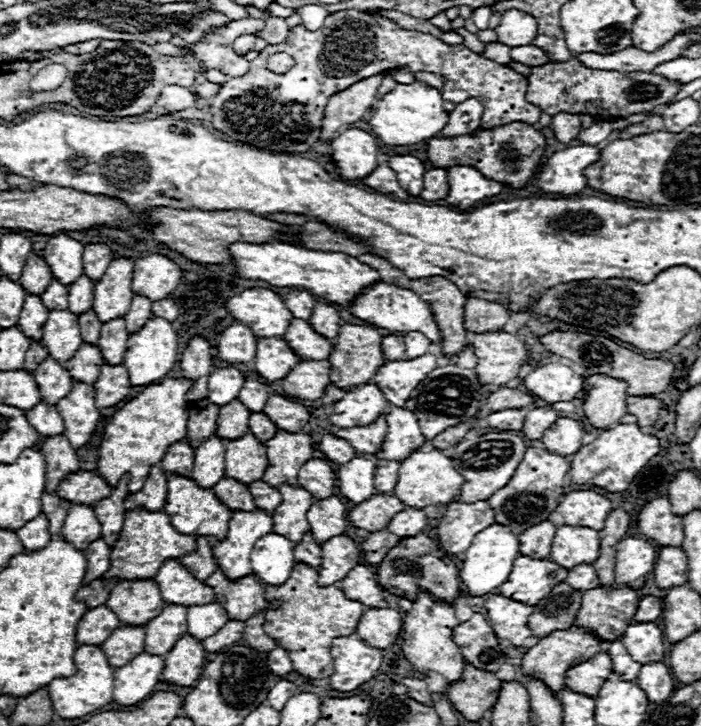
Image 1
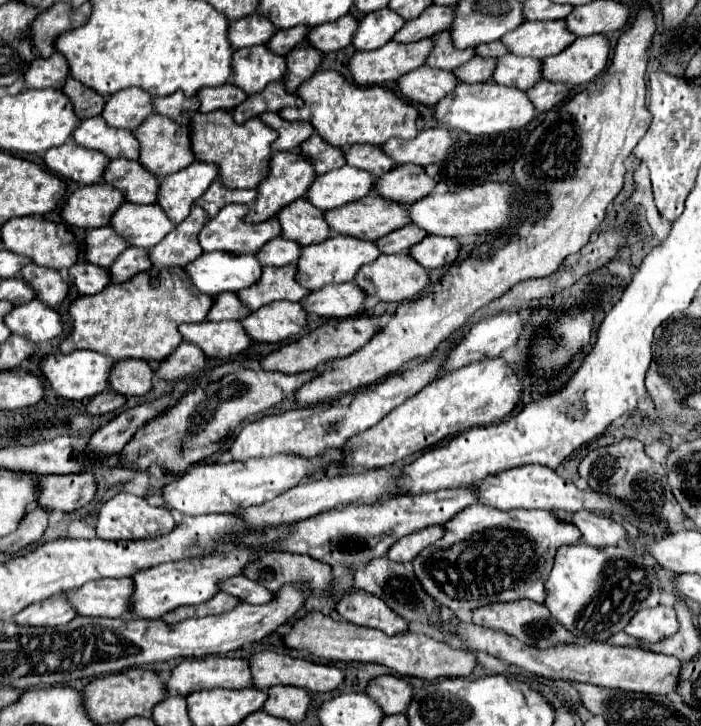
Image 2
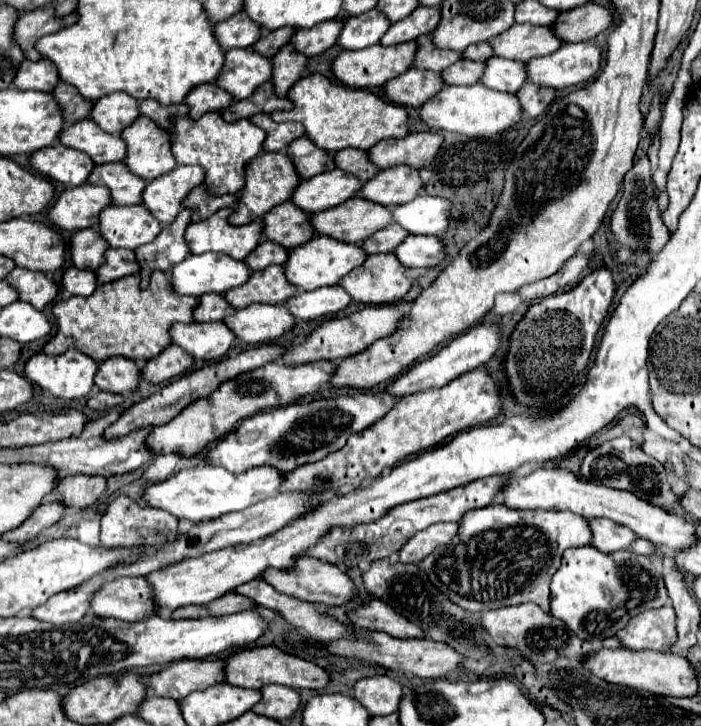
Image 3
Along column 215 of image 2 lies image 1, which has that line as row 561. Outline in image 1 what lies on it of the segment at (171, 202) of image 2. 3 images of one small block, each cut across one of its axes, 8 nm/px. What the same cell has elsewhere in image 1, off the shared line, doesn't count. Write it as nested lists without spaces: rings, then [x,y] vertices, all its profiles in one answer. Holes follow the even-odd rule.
[[[174,558],[162,564],[154,580],[158,582],[162,598],[168,604],[196,606],[196,604],[208,604],[214,600],[214,590],[204,582],[196,580],[192,572]]]

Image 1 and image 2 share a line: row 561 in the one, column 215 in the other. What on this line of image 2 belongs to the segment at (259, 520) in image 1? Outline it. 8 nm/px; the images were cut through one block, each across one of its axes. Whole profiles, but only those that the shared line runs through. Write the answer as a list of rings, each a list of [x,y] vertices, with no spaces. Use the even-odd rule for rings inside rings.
[[[228,204],[224,206],[218,216],[214,216],[212,220],[208,220],[204,224],[204,228],[198,234],[198,242],[202,246],[204,252],[228,252],[228,254],[256,254],[268,240],[278,236],[278,222],[276,218],[270,218],[268,222],[260,222],[260,224],[246,224],[244,216],[248,212],[248,206],[244,204]]]

